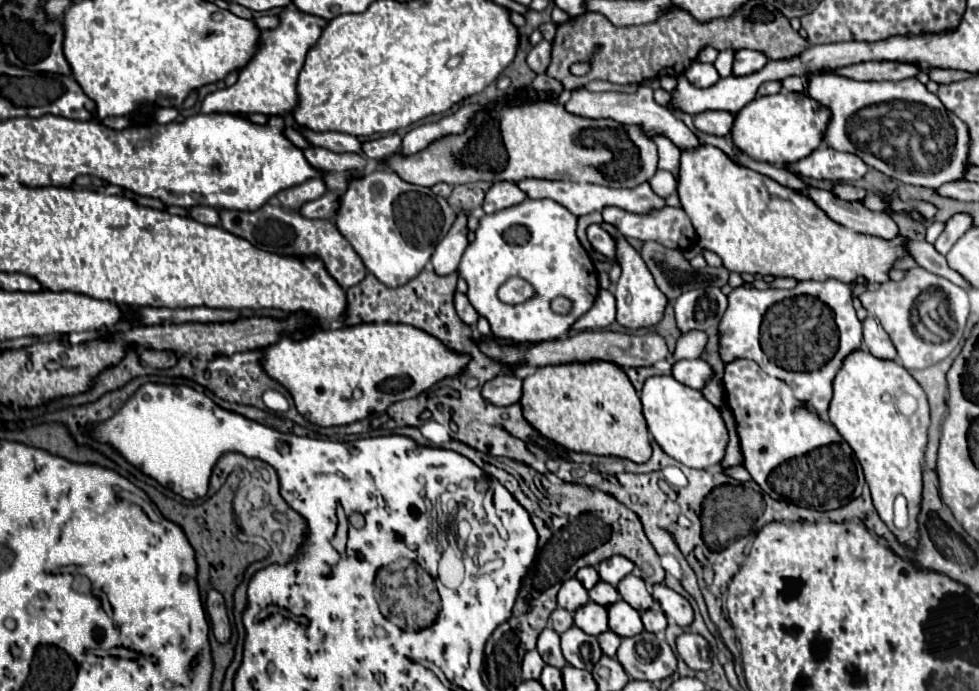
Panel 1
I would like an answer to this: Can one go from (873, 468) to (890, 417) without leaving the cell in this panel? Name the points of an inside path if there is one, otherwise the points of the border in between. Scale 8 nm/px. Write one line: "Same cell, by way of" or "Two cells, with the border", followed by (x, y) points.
Same cell, by way of (894, 445)

